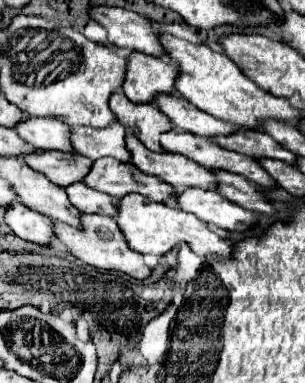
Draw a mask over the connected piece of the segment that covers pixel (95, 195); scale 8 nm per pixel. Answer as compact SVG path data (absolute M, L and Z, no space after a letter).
M76 182L76 186L66 186L64 192L68 194L70 202L80 212L96 212L96 214L104 214L104 216L116 214L116 200L112 196L92 190L92 188L84 186L82 182Z

